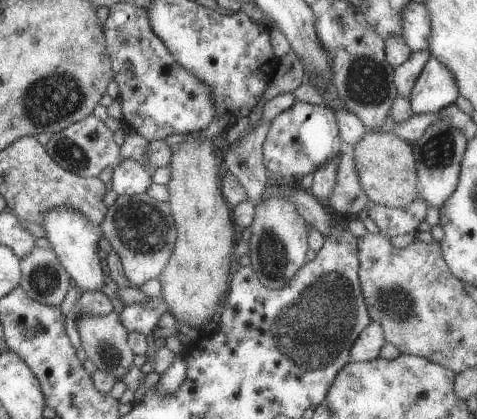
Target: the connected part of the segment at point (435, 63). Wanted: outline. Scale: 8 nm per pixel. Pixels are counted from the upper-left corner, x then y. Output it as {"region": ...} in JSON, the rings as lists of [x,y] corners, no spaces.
{"region":[[[430,57],[411,92],[414,114],[430,114],[445,109],[460,96],[458,85],[450,69],[436,57]]]}

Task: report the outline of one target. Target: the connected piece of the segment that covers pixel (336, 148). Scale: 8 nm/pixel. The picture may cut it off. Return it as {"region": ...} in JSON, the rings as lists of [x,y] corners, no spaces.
{"region":[[[296,101],[290,109],[273,119],[263,144],[263,161],[271,176],[299,181],[340,154],[343,143],[335,112],[330,107]]]}

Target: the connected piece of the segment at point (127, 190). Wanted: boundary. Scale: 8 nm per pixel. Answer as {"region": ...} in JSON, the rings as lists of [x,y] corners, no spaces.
{"region":[[[124,159],[114,168],[112,188],[118,195],[141,195],[146,193],[153,180],[149,169],[133,159]]]}

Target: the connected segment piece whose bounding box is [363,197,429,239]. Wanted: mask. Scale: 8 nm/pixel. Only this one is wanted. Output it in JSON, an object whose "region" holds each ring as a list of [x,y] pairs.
{"region":[[[422,197],[415,198],[405,207],[387,207],[369,200],[363,215],[369,216],[374,220],[379,228],[379,232],[390,239],[398,234],[415,234],[418,230],[418,225],[424,222],[424,218],[426,218],[428,206],[429,204]]]}

